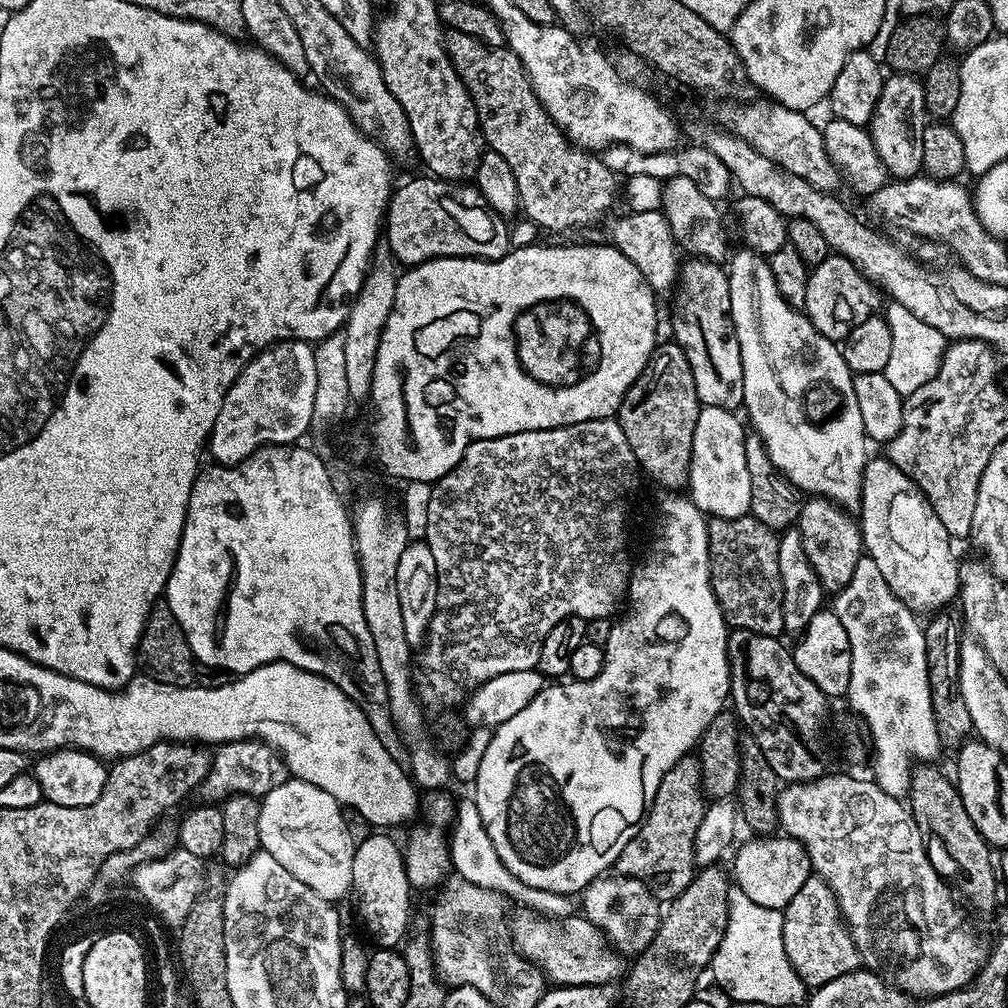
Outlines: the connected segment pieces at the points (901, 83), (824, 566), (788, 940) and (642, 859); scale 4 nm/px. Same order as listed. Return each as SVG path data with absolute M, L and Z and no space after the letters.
M892 74L885 79L882 94L870 117L870 131L874 150L886 166L889 177L896 180L910 180L921 175L922 130L926 123L924 111L924 85L917 77Z
M812 498L808 501L800 509L800 518L796 527L802 534L806 556L814 567L814 572L825 593L835 594L849 584L854 574L854 567L860 561L863 553L860 528L851 515L829 500Z
M815 874L809 876L806 882L802 882L802 890L790 898L782 911L782 942L786 946L786 958L805 984L819 986L861 967L860 951L825 880Z
M666 775L656 791L656 797L644 817L634 838L622 846L622 854L618 854L614 865L615 871L622 876L629 876L647 884L661 901L671 902L676 899L686 886L690 886L693 876L698 871L696 856L690 856L690 840L684 836L682 828L674 828L672 810L680 804L693 804L692 791L697 791L698 780L695 775L676 776Z

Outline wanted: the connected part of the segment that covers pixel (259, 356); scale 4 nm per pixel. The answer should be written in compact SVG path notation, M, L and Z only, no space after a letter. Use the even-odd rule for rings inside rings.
M281 340L270 348L257 352L254 359L241 368L240 376L230 387L222 402L222 410L218 410L218 418L212 427L212 435L208 437L207 451L217 465L231 466L239 464L247 456L253 456L260 448L271 448L278 444L295 445L308 428L313 427L315 370L313 345L303 340Z

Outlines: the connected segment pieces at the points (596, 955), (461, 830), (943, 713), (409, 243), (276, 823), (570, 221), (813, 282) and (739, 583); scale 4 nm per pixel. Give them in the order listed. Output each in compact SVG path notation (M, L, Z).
M526 912L520 920L524 928L522 942L515 943L515 951L529 965L539 968L556 986L569 988L583 984L611 984L616 980L615 976L623 977L626 972L625 961L609 944L599 927L585 918L574 919L568 918L558 923L555 919Z
M468 798L464 805L460 804L455 809L455 819L450 828L450 839L447 841L446 847L450 853L451 867L456 867L455 875L459 879L470 882L474 886L493 888L495 892L499 892L509 901L518 900L522 904L529 904L527 907L537 913L547 914L552 918L560 918L561 893L553 892L551 896L540 896L540 890L523 884L504 865L502 858L498 858L498 854L494 850L494 842L490 842L490 834L486 834L484 829L482 814L478 814L475 799Z
M936 614L929 624L923 625L926 638L926 658L928 659L928 677L930 678L930 702L934 710L934 722L940 735L941 745L959 746L973 735L970 722L970 710L966 710L966 702L958 686L958 658L960 657L960 637L962 624L959 619L948 614Z
M423 174L417 180L408 180L393 191L386 213L386 243L393 256L404 266L425 264L427 260L450 258L451 256L468 256L472 260L501 260L508 255L508 228L500 216L493 214L483 203L467 204L464 200L452 196L445 181L431 175Z
M295 778L288 779L282 786L274 786L274 790L270 790L260 800L258 834L261 849L278 858L278 862L282 862L282 866L286 866L286 870L290 870L298 882L306 882L314 894L333 902L340 902L344 895L349 895L357 845L352 843L350 830L346 830L344 808L333 796L326 794L326 790Z
M445 31L444 49L448 52L454 70L462 78L466 90L480 118L480 135L491 151L506 160L514 174L519 196L519 211L528 215L540 228L548 232L568 232L571 228L588 228L601 223L596 217L596 164L599 155L577 150L564 136L556 123L549 118L538 102L534 90L524 72L522 62L507 48L487 48L482 42L470 38L470 34Z
M829 254L821 264L809 271L803 311L822 335L835 342L844 342L856 324L879 309L876 307L880 299L882 296L876 285L867 280L845 256Z
M752 515L738 518L713 516L708 520L708 565L714 598L729 629L741 628L766 636L779 637L784 632L782 622L782 574L778 574L779 535L758 522Z

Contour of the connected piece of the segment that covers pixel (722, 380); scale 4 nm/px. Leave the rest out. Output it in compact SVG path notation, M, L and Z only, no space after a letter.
M688 258L679 269L676 312L680 320L672 324L675 343L686 354L694 370L694 386L701 405L736 410L743 405L742 354L731 320L730 290L725 269L703 258Z

